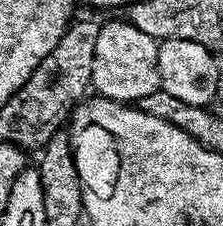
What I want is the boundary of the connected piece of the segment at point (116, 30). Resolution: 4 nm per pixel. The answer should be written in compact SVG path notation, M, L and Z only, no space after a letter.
M127 19L103 22L98 31L98 39L94 43L91 88L112 101L144 103L147 97L161 92L158 71L159 50L160 46L155 36L140 31Z

